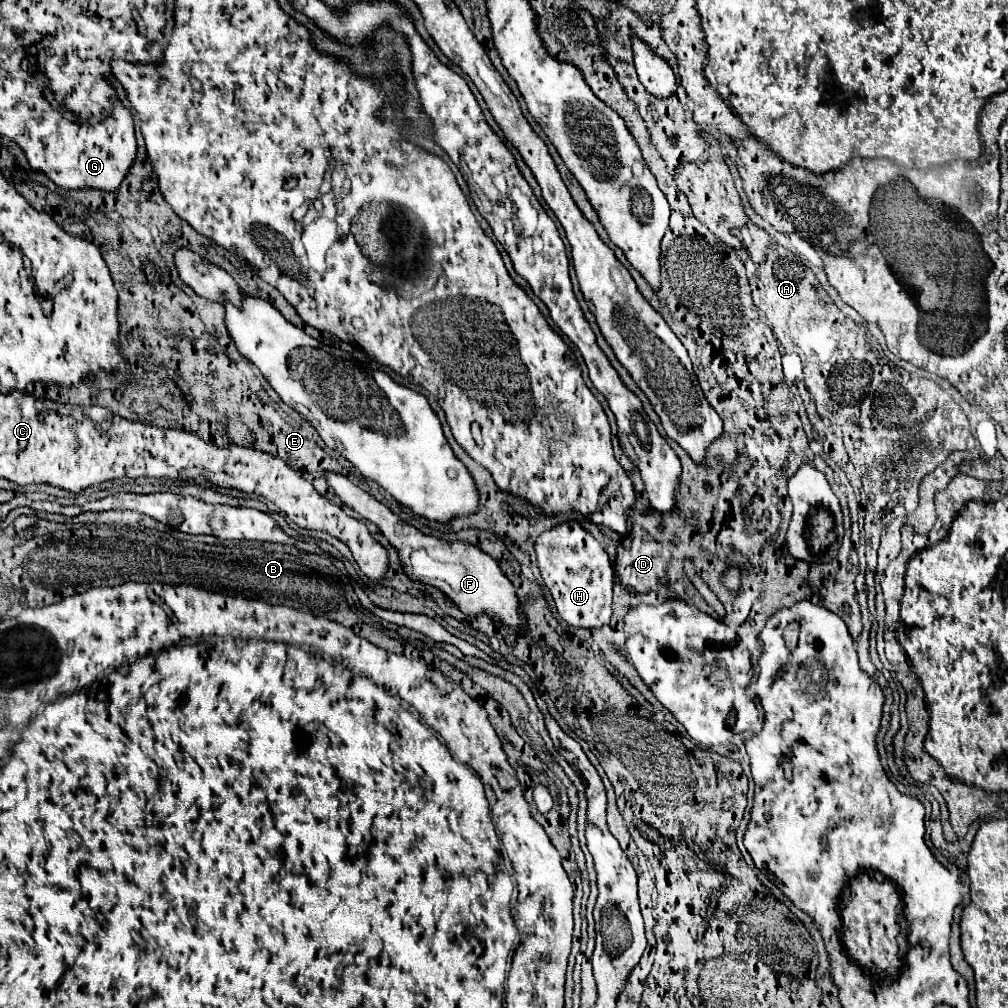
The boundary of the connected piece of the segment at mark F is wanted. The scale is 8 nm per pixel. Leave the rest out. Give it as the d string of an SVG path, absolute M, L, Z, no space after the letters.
M326 471L324 475L328 481L328 487L342 499L342 503L352 507L364 519L372 521L382 531L382 535L400 551L404 571L410 579L422 581L426 585L440 589L468 615L488 613L496 621L502 621L504 625L524 627L524 615L520 611L520 603L514 593L514 587L506 579L506 575L500 571L498 563L492 557L488 557L488 553L484 553L482 549L478 549L476 545L466 543L466 541L450 543L450 541L444 541L444 539L438 539L432 535L424 535L410 523L398 519L388 507L384 507L372 495L368 495L360 487L352 485L344 475L332 473L332 471Z

